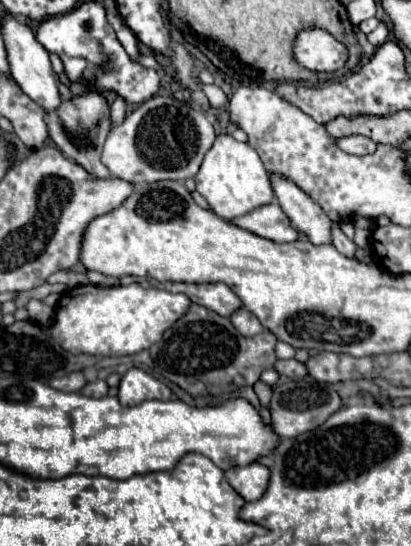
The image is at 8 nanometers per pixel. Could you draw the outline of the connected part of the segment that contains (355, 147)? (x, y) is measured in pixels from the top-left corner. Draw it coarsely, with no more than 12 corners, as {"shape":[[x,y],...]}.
{"shape":[[337,138],[337,146],[347,154],[373,154],[377,146],[371,138]]}

